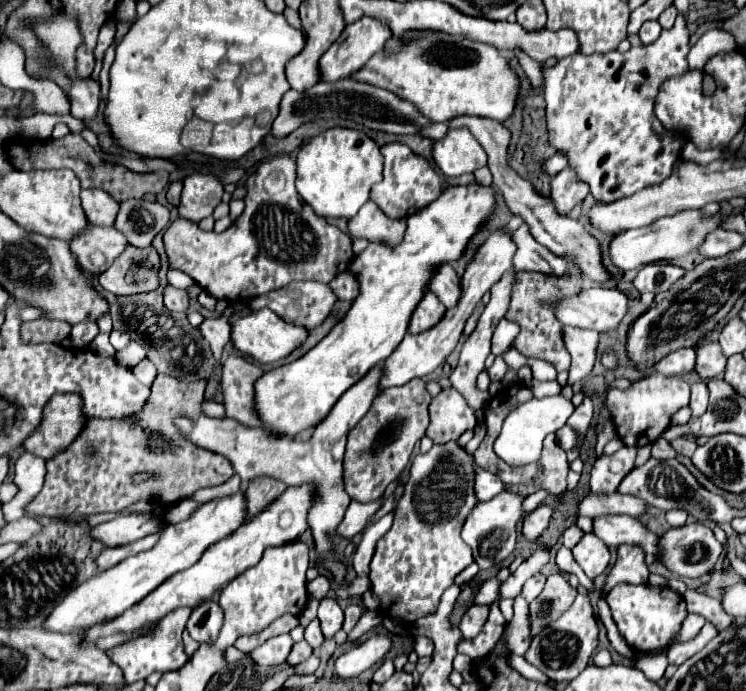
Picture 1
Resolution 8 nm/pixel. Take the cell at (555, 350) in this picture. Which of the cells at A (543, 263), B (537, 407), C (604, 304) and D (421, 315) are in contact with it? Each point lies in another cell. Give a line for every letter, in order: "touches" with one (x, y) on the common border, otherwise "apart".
A: touches (546, 273)
B: apart
C: touches (560, 301)
D: apart

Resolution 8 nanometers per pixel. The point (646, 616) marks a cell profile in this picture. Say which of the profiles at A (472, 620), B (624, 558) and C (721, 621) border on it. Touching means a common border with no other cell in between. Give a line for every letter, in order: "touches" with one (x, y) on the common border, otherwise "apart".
A: apart
B: touches (627, 583)
C: touches (685, 603)

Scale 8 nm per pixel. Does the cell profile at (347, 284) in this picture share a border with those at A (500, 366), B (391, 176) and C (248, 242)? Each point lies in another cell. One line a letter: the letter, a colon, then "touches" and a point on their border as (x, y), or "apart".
A: apart
B: apart
C: touches (337, 272)

